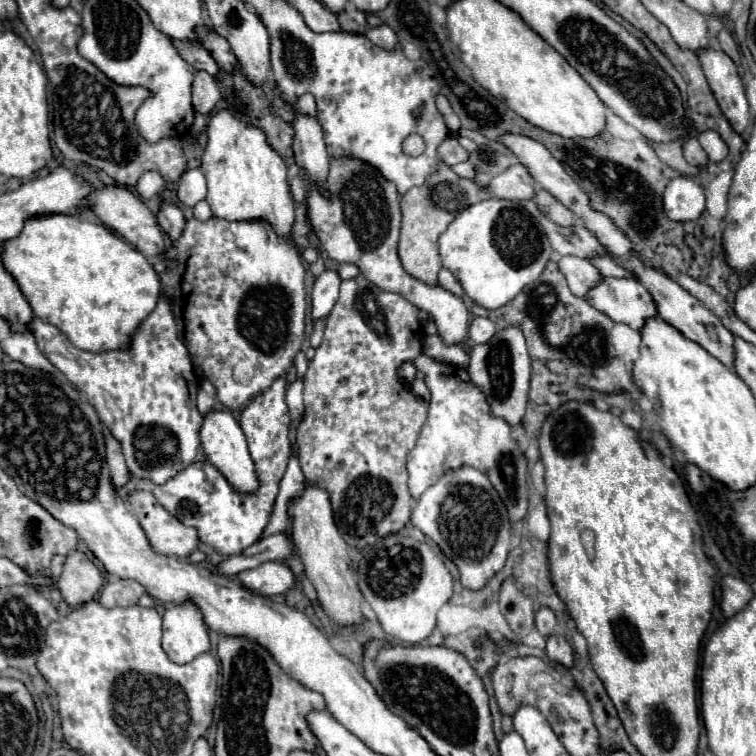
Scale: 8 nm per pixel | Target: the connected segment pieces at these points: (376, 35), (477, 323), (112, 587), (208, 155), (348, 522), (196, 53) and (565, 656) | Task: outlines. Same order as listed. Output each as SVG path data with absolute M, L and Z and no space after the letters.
M387 24L377 26L377 28L369 28L365 36L367 36L373 44L377 44L377 46L381 46L381 48L385 48L385 50L393 50L393 48L399 46L397 34L395 34Z
M473 318L469 324L469 336L475 344L483 344L491 340L495 332L497 332L495 322L491 322L489 318Z
M113 580L103 586L99 594L99 602L107 608L133 606L139 602L143 594L145 594L145 588L141 592L141 584L137 584L137 580Z
M213 110L207 116L205 114L195 114L195 122L191 126L193 134L205 132L207 134L207 148L201 158L201 172L207 178L207 202L213 210L215 216L225 218L225 220L259 220L265 218L271 222L273 230L279 236L291 236L291 226L293 226L293 196L289 192L289 182L287 182L287 168L281 156L269 146L265 132L253 124L247 124L239 120L231 110Z
M357 278L353 280L343 280L341 282L341 294L339 294L339 300L333 308L333 312L329 314L327 318L327 324L325 324L325 330L323 330L323 344L321 348L317 348L313 360L309 362L309 368L307 368L307 374L303 378L305 382L305 390L303 390L303 400L305 400L305 416L301 420L301 424L297 426L297 446L299 446L299 462L301 462L301 470L307 478L307 482L313 482L317 484L319 488L325 488L329 494L331 494L331 506L333 506L333 514L335 514L335 522L337 522L337 528L343 536L343 540L351 546L351 548L357 548L357 550L363 550L367 546L373 546L379 538L385 538L389 534L395 534L399 532L407 522L409 522L409 516L411 516L411 494L407 490L407 468L405 468L405 458L407 454L413 450L415 442L417 442L417 436L425 424L425 418L427 418L427 402L419 402L415 400L415 397L411 394L406 383L397 378L397 366L401 366L403 362L411 362L415 360L419 354L421 354L421 324L418 320L419 310L407 302L401 294L393 294L393 292L377 292L373 294L371 298L365 296L363 284L359 284Z
M187 40L187 42L175 42L175 48L179 50L179 54L181 54L193 68L207 72L207 74L211 74L213 78L219 78L219 72L221 72L221 70L219 70L217 62L211 58L211 54L209 54L203 46Z
M549 636L545 652L551 662L557 662L565 668L571 668L575 662L575 650L565 636Z

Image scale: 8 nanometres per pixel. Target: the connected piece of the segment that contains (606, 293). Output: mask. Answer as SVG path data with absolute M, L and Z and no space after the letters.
M605 276L601 278L601 284L587 292L585 300L613 322L625 322L635 330L641 330L647 318L657 316L653 298L635 278Z

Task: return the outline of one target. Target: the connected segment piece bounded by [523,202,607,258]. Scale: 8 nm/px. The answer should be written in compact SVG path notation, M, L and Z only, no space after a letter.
M525 202L523 206L533 218L539 220L539 224L543 226L557 256L573 254L573 256L589 258L593 254L607 254L607 250L599 244L599 240L585 226L575 224L571 228L563 228L559 224L553 224L545 214L541 214L535 202Z

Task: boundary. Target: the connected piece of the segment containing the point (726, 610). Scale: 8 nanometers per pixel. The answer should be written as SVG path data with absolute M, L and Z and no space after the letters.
M725 576L721 582L721 590L723 590L723 598L721 598L721 610L723 614L729 618L735 612L739 612L741 608L745 608L745 604L749 604L749 600L753 598L751 586L739 578L733 576Z

